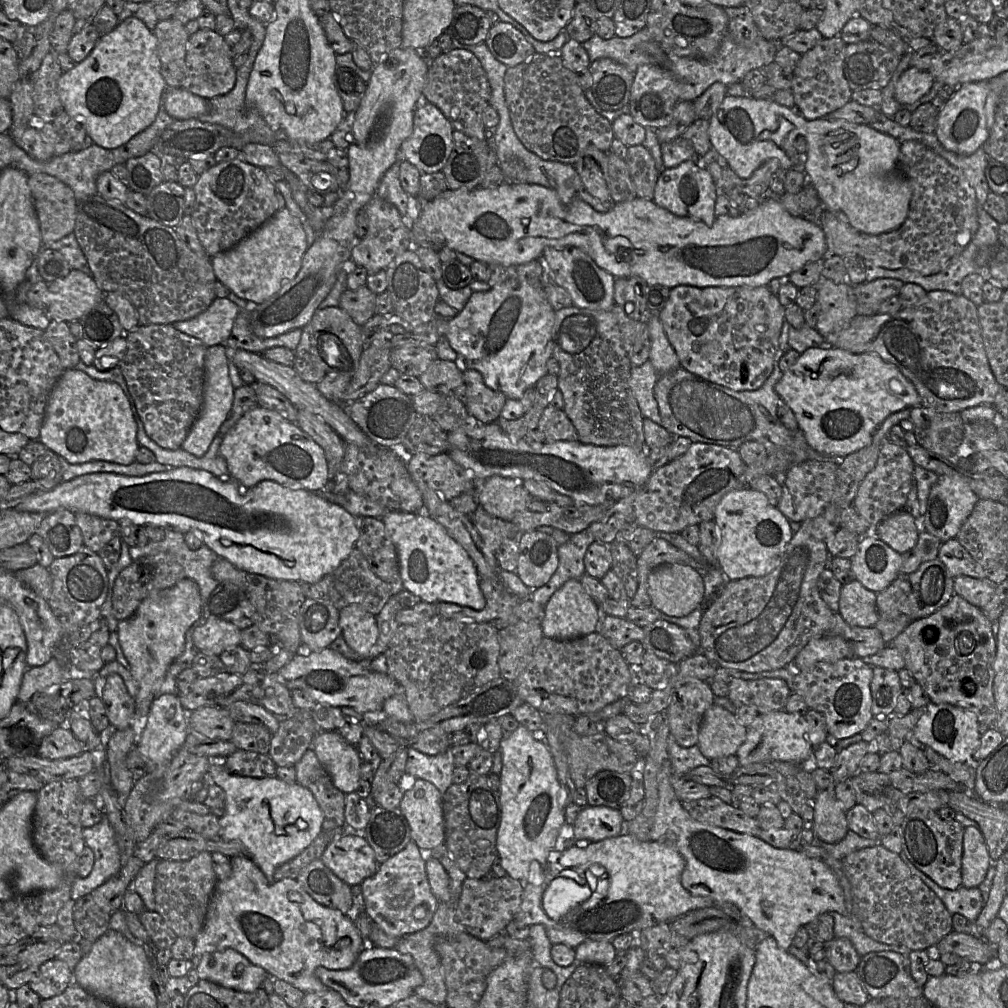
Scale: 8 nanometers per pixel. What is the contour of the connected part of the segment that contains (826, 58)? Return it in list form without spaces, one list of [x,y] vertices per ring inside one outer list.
[[[839,36],[823,38],[816,46],[801,55],[794,71],[791,91],[796,110],[808,120],[826,117],[851,100],[852,90],[844,75],[847,43]]]

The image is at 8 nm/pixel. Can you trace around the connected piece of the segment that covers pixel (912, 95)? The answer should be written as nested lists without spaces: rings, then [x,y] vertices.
[[[909,67],[899,78],[895,88],[895,99],[902,105],[909,105],[924,96],[935,82],[929,71]]]

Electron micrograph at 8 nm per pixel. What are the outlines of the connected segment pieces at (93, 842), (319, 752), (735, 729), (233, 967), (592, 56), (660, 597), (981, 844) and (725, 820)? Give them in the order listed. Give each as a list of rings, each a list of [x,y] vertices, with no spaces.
[[[103,813],[97,824],[83,829],[85,844],[94,852],[94,865],[85,878],[75,878],[71,899],[77,901],[116,875],[122,865],[116,836],[108,817]]]
[[[322,731],[315,735],[311,749],[336,788],[345,794],[357,790],[363,759],[356,746],[348,743],[338,731]]]
[[[712,704],[704,713],[698,736],[698,747],[707,759],[736,755],[747,738],[747,728],[739,724],[736,717],[726,709]]]
[[[233,949],[206,953],[195,961],[194,969],[199,979],[214,982],[222,987],[254,992],[269,976],[260,966],[252,964]]]
[[[647,27],[626,38],[614,36],[604,40],[597,34],[582,43],[590,62],[610,58],[635,74],[645,64],[667,67],[667,54],[655,41]]]
[[[682,564],[662,565],[648,577],[652,607],[674,617],[684,617],[697,609],[704,596],[702,574]]]
[[[978,827],[964,828],[962,855],[962,885],[978,888],[985,880],[991,858],[985,839]]]
[[[714,796],[682,801],[681,805],[693,819],[704,824],[753,836],[760,830],[755,818]]]

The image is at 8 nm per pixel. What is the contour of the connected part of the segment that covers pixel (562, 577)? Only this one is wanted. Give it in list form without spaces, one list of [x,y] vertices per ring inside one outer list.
[[[587,530],[571,534],[567,542],[559,545],[559,565],[550,580],[542,587],[532,589],[530,599],[542,606],[568,580],[578,579],[585,574],[584,556],[595,538]]]

